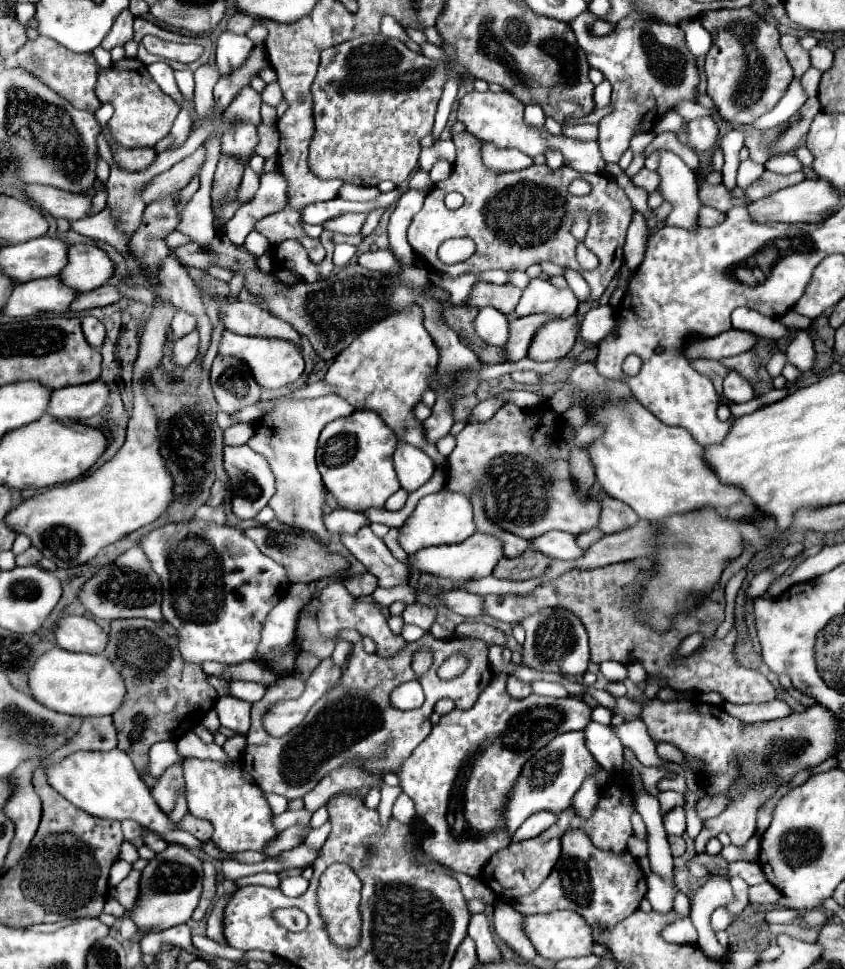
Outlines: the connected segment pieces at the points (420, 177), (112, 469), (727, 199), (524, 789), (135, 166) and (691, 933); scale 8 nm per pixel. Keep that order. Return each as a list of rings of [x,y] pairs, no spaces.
[[[417,169],[417,173],[415,173],[415,175],[411,177],[411,181],[409,181],[409,189],[417,189],[417,191],[423,191],[423,193],[427,193],[431,185],[433,185],[433,183],[431,183],[431,179],[429,179],[429,173],[425,173],[425,171],[421,171],[421,169]]]
[[[171,303],[157,305],[151,311],[149,323],[141,337],[139,357],[133,371],[135,407],[127,425],[123,447],[91,475],[23,499],[5,515],[5,525],[17,535],[27,535],[31,539],[31,545],[37,547],[43,557],[55,561],[59,569],[71,569],[87,563],[103,547],[119,541],[139,527],[153,523],[171,503],[173,481],[159,455],[157,415],[143,393],[143,379],[151,369],[159,365],[163,357],[165,333],[173,315],[175,311]]]
[[[705,179],[699,181],[699,201],[701,201],[701,205],[709,205],[709,207],[713,207],[713,209],[717,209],[717,211],[723,211],[723,213],[725,213],[733,203],[743,203],[743,205],[747,205],[747,201],[743,201],[743,199],[731,199],[731,195],[729,195],[729,191],[725,189],[723,183],[711,185],[711,183],[707,183]]]
[[[569,731],[557,735],[553,741],[549,741],[545,747],[541,747],[521,769],[521,775],[517,777],[513,789],[509,791],[505,809],[503,809],[503,827],[513,837],[513,833],[519,829],[519,825],[539,813],[539,811],[551,811],[555,815],[569,809],[573,795],[581,789],[585,777],[597,775],[597,787],[605,789],[609,785],[611,775],[605,773],[599,763],[593,759],[589,749],[585,747],[585,733],[583,731]]]
[[[109,127],[103,129],[103,137],[105,137],[105,141],[107,141],[107,145],[109,145],[111,153],[113,153],[115,165],[125,169],[125,171],[143,171],[149,165],[153,165],[155,159],[157,159],[157,153],[153,149],[149,149],[149,147],[133,149],[133,151],[121,147],[117,141],[113,141],[113,137],[109,133]]]
[[[679,919],[663,929],[663,939],[669,943],[697,943],[697,931],[689,919]]]

